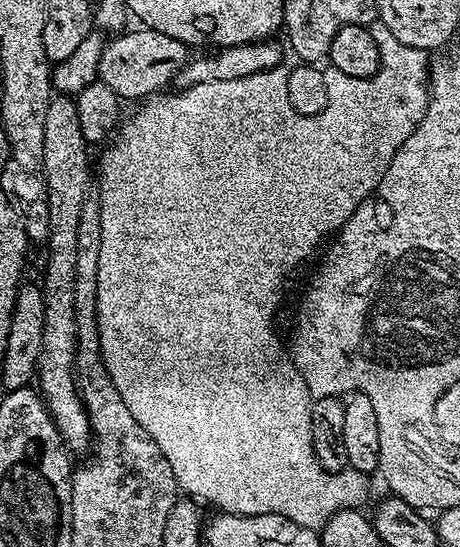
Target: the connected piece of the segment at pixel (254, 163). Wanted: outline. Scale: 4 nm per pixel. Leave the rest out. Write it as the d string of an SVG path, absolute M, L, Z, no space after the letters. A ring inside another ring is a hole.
M378 19L373 21L367 28L370 31L370 35L374 35L374 43L380 52L379 69L371 77L351 77L350 75L345 75L343 71L338 71L331 67L325 68L324 78L326 79L326 99L328 102L324 110L318 115L303 117L298 115L298 111L294 111L294 107L290 107L288 96L284 90L286 69L283 64L279 64L273 69L248 75L246 78L199 83L199 85L192 86L189 89L164 91L159 95L147 98L141 104L144 106L129 121L127 118L119 126L118 132L111 142L111 145L113 144L112 150L104 157L104 182L98 186L100 210L102 211L102 252L98 254L98 339L100 340L100 354L104 360L106 371L110 371L110 379L114 383L114 387L118 387L118 395L122 395L122 400L126 402L130 415L134 415L134 419L138 419L138 423L142 423L142 427L146 427L146 431L152 436L154 443L158 443L158 451L162 451L162 455L166 455L166 463L170 463L170 471L174 471L174 479L177 486L183 492L185 489L188 492L185 494L197 502L205 503L204 501L209 501L210 504L217 505L217 510L220 513L236 513L239 517L253 517L254 515L270 515L273 513L274 515L282 515L286 519L290 519L307 529L319 530L339 509L360 509L363 506L363 501L368 497L369 474L359 473L347 467L341 469L338 473L329 473L327 469L323 469L316 461L314 447L312 446L312 432L310 431L314 399L310 395L310 391L306 387L298 367L294 364L292 358L289 357L285 342L283 340L280 342L276 338L276 329L272 326L272 320L276 317L276 308L280 305L280 292L284 289L283 281L319 247L320 240L323 237L329 236L328 238L331 238L333 234L348 222L350 215L354 215L354 211L358 211L360 204L367 197L372 196L372 192L376 190L378 183L382 183L382 175L386 175L386 167L390 167L394 155L398 155L398 147L402 147L402 143L406 143L406 139L410 139L410 135L418 127L422 115L426 115L428 86L430 84L429 54L418 47L406 47L406 43L398 43L398 39L394 39L394 35L390 35L390 27L386 27L386 23L382 23Z

